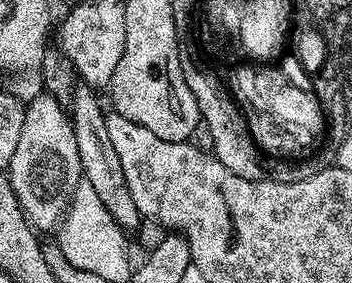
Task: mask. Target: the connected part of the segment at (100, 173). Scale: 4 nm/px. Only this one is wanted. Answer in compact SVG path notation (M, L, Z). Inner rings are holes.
M77 85L73 88L71 118L75 129L75 145L79 145L81 174L84 182L89 183L91 189L95 189L99 201L103 201L107 213L115 217L122 231L133 233L140 226L143 216L139 213L127 189L127 177L123 177L123 164L115 154L115 148L111 145L111 137L107 137L106 112L101 111L101 103L97 100L97 95L98 92L88 85Z

